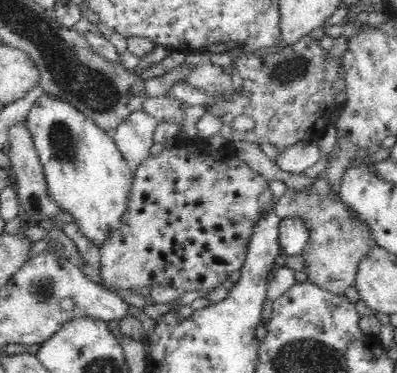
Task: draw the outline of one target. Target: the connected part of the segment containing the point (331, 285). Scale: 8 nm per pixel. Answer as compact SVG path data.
M325 174L316 176L314 186L304 192L287 190L276 200L275 211L285 218L300 218L308 227L308 242L301 252L306 260L308 281L334 295L344 295L347 288L356 286L356 275L364 257L378 247L371 226L360 214L339 197L339 189L332 190Z

